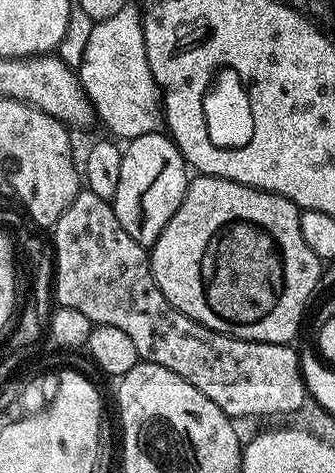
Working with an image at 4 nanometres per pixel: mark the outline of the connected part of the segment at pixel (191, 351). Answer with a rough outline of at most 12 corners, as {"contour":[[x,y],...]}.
{"contour":[[87,190],[53,225],[56,303],[230,418],[307,403],[298,349],[171,306]]}

